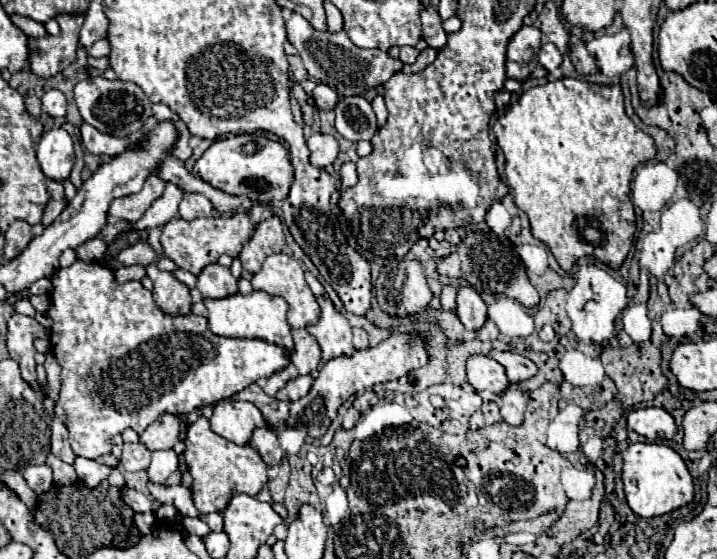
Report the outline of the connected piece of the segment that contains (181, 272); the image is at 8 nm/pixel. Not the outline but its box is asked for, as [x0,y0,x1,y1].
[172,269,202,301]

